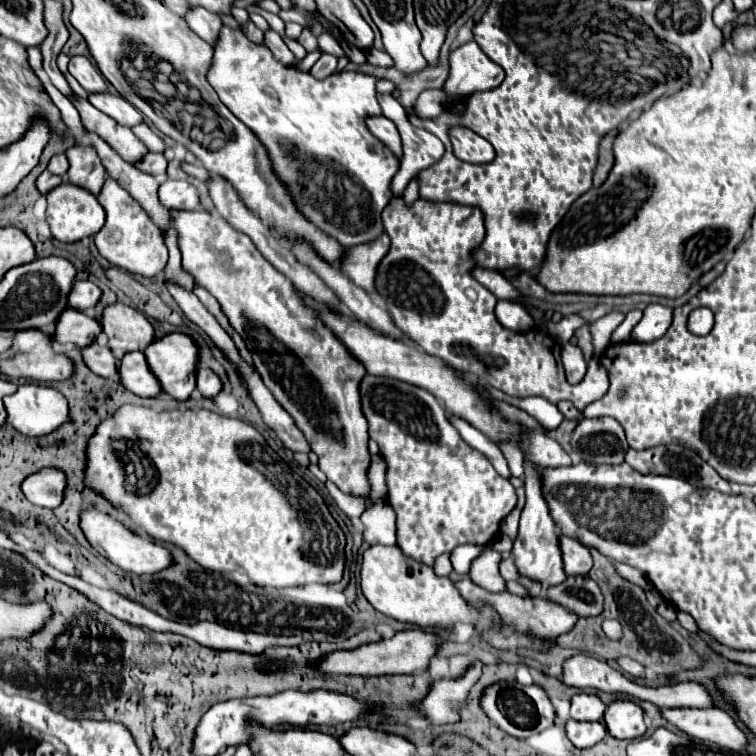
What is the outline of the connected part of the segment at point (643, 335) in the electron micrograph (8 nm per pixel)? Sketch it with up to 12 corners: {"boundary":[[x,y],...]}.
{"boundary":[[663,304],[645,308],[641,328],[631,340],[653,342],[673,322],[673,308]]}

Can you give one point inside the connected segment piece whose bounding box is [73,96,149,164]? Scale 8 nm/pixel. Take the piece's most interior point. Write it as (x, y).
(122, 140)

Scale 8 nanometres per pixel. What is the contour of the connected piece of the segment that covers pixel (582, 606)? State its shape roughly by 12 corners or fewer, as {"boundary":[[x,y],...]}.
{"boundary":[[567,576],[547,598],[579,618],[597,616],[604,598],[589,576]]}

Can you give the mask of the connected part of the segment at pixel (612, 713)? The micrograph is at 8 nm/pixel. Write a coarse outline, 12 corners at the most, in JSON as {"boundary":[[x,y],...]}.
{"boundary":[[613,700],[605,724],[615,738],[645,734],[643,708]]}

